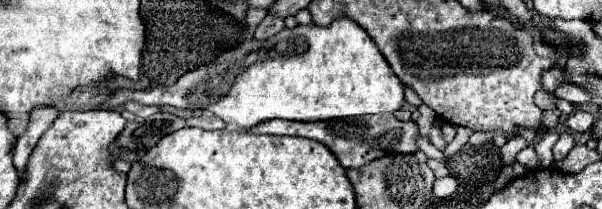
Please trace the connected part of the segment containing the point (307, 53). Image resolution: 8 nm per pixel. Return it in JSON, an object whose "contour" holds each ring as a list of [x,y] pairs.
{"contour":[[[339,17],[335,19],[329,27],[317,27],[317,25],[297,25],[293,29],[283,29],[281,33],[265,39],[265,41],[259,41],[255,37],[247,39],[247,41],[241,41],[235,49],[229,49],[225,53],[221,53],[213,63],[207,63],[203,67],[197,67],[193,71],[187,71],[175,85],[171,87],[155,87],[155,89],[149,89],[149,91],[115,91],[111,97],[109,97],[109,107],[117,107],[125,101],[139,101],[143,105],[171,105],[171,107],[179,107],[179,109],[207,109],[211,111],[213,115],[221,117],[229,127],[233,129],[251,129],[255,127],[257,123],[263,123],[263,121],[271,121],[271,119],[289,119],[289,121],[327,121],[327,119],[339,119],[339,117],[357,117],[357,115],[371,115],[371,113],[395,113],[397,109],[403,107],[403,83],[399,81],[399,77],[395,77],[395,73],[391,71],[391,67],[387,65],[385,57],[379,53],[377,45],[371,41],[371,37],[367,37],[367,31],[363,31],[359,25],[355,25],[355,21],[347,19],[347,17]]]}

